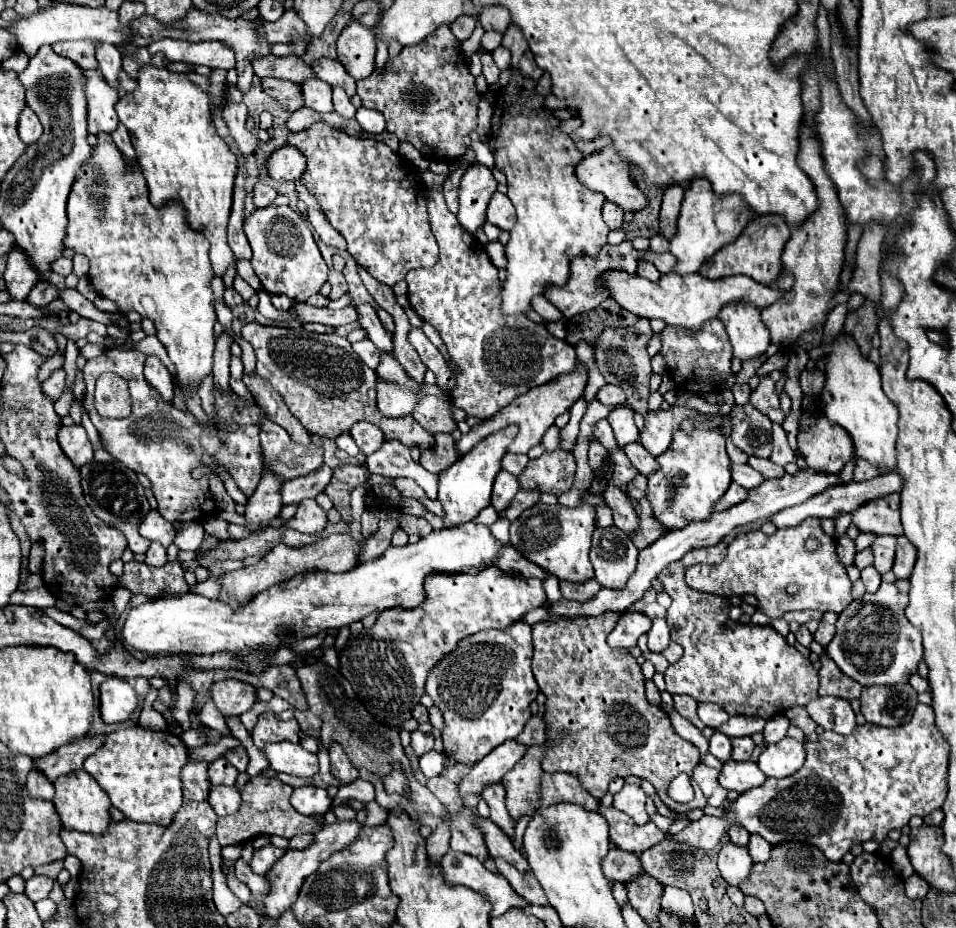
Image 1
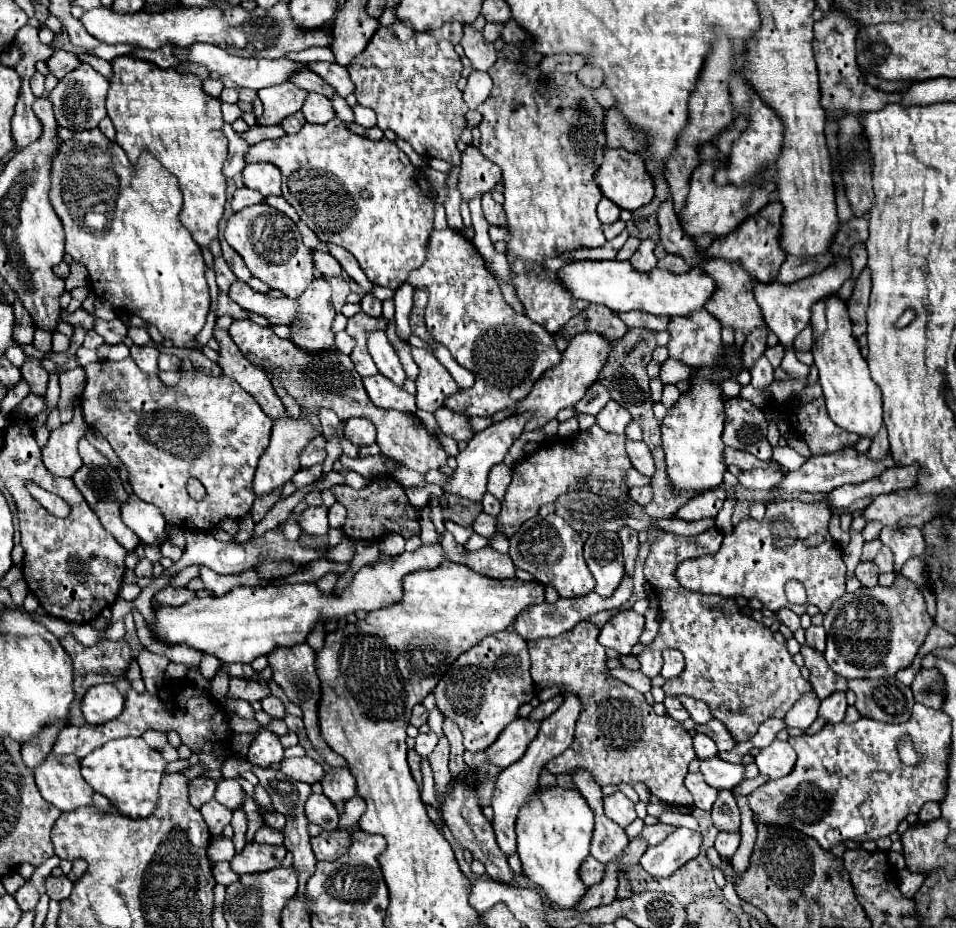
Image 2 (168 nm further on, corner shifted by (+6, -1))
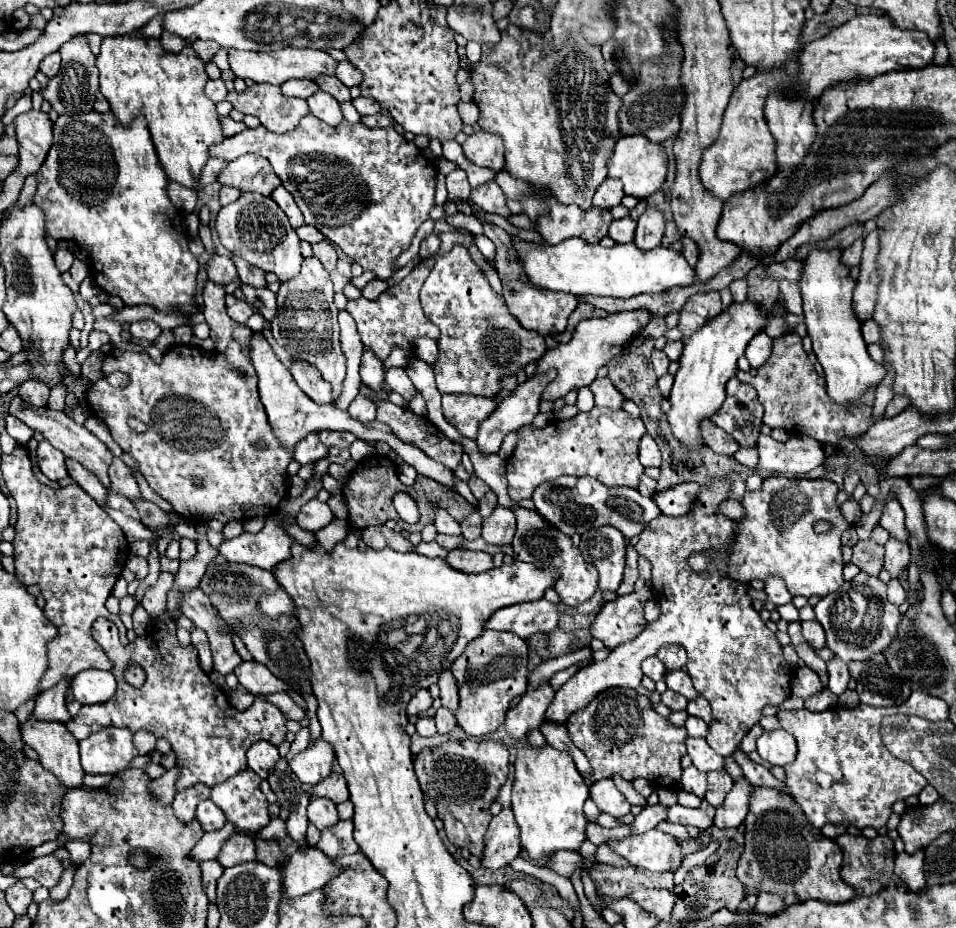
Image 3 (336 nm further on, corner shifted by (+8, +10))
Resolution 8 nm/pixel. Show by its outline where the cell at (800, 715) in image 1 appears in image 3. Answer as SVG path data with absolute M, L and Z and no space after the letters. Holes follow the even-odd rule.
M801 666L795 670L793 674L793 682L791 682L791 694L793 696L799 696L803 700L819 694L823 690L823 684L819 680L819 676L807 668L807 666Z

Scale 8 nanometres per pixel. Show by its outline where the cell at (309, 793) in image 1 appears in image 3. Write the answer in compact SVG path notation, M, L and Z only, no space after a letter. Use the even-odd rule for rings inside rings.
M321 796L311 798L311 802L307 806L307 816L309 816L309 822L315 824L319 830L329 828L331 824L335 824L339 820L335 804L331 800L321 798Z

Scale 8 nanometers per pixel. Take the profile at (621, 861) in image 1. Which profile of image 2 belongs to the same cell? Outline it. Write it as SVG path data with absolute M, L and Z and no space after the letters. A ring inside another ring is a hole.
M593 857L585 859L585 863L581 863L581 871L579 871L581 881L583 881L587 887L599 883L599 881L603 879L603 869L605 869L605 865L599 863L597 859L593 859Z

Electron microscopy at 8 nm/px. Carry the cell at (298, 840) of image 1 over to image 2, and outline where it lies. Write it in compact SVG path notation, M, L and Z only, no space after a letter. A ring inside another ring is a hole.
M323 831L317 837L311 837L311 847L313 853L319 861L333 861L339 859L345 849L349 849L349 843L353 843L353 837L349 831Z

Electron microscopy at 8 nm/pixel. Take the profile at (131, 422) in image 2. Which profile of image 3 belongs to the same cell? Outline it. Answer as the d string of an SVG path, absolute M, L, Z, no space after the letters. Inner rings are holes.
M235 341L229 343L225 356L195 346L175 346L165 352L161 364L155 364L145 352L111 350L103 358L103 376L87 390L87 404L91 406L93 416L107 424L113 440L123 448L123 452L135 458L139 472L145 476L151 490L167 500L181 518L189 522L219 520L227 524L231 520L269 516L285 498L285 470L293 456L287 456L287 452L279 448L275 436L271 436L257 383L258 377L249 355ZM115 370L129 374L131 380L125 388L113 388L107 382L107 374ZM129 416L145 422L147 432L137 434L131 430ZM259 440L265 448L255 446ZM191 476L203 478L203 486L197 488L191 482Z

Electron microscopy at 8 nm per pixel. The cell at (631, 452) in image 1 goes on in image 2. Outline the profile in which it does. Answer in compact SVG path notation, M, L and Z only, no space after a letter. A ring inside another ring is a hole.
M629 441L629 443L627 443L627 453L629 453L629 457L631 457L633 467L635 467L639 473L643 473L643 475L647 475L647 477L651 477L651 475L655 473L653 455L651 455L649 447L647 447L643 441Z

